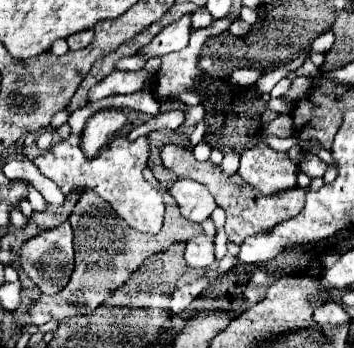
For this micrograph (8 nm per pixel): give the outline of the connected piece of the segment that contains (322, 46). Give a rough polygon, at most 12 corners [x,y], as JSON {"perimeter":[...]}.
{"perimeter":[[324,32],[312,42],[310,54],[326,54],[334,44],[334,34]]}

